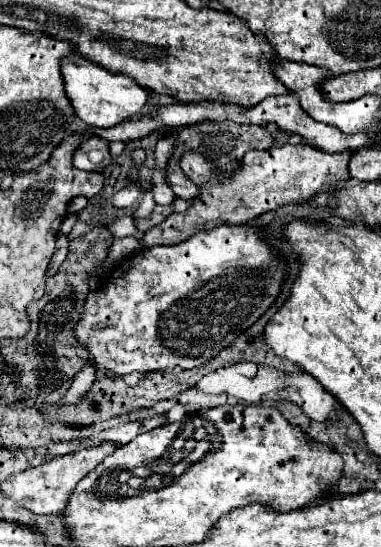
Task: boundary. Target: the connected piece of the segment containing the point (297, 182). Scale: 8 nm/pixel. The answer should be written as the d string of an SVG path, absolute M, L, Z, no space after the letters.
M309 144L271 146L269 150L253 150L243 158L241 168L231 178L215 178L213 166L197 152L187 152L181 158L185 176L201 186L199 196L183 214L171 214L159 226L143 236L143 246L173 246L189 240L197 232L213 230L221 224L245 224L263 212L277 210L285 204L299 204L315 196L325 186L339 186L349 180L351 152L321 152Z

